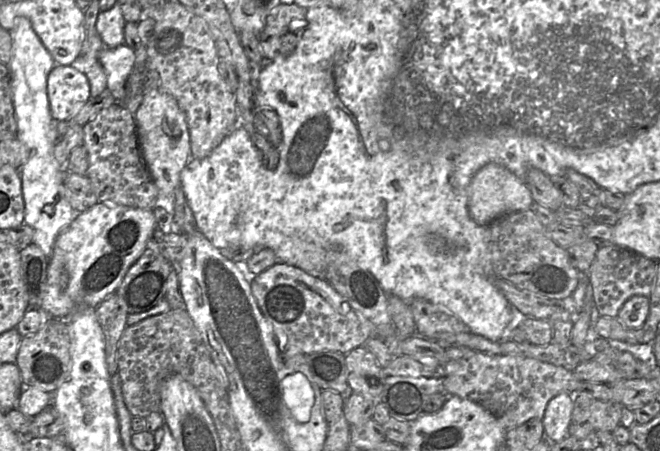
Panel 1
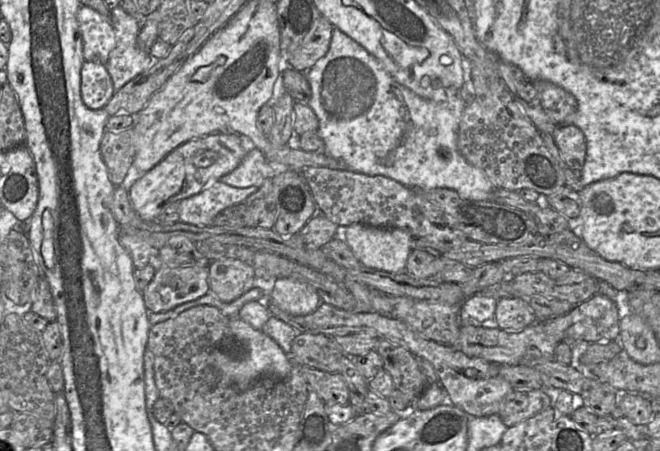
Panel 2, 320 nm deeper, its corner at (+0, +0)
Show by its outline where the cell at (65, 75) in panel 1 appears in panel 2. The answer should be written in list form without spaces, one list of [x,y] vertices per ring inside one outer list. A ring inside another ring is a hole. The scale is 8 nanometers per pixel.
[[[85,61],[81,68],[81,97],[92,110],[104,108],[115,94],[105,65]]]

